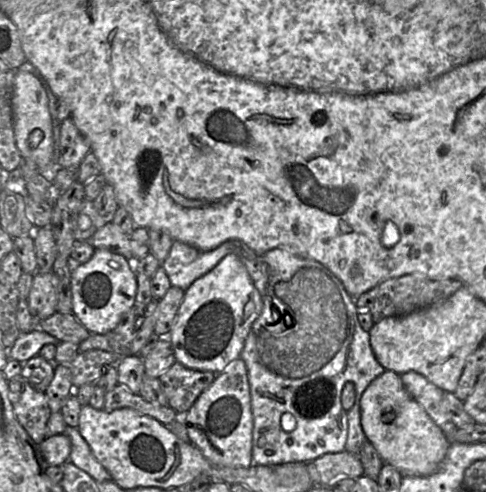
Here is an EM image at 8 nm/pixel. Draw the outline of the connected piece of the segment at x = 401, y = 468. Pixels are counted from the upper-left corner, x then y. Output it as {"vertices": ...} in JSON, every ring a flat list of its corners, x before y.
{"vertices":[[385,370,366,388,360,399,361,426,367,440,375,447,384,463,396,468,402,475,429,476,437,471,451,443,423,407,405,389,400,375]]}

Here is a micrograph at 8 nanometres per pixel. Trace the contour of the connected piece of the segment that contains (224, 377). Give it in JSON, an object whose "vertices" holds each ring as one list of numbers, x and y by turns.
{"vertices":[[238,358,216,374,212,384,186,413,178,413,185,424,190,443,210,462,249,468,252,465,253,414,245,362]]}

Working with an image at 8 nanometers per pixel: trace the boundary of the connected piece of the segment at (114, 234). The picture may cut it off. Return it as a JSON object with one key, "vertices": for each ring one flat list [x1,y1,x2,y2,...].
{"vertices":[[106,223,90,239,79,242,88,242,96,250,108,250,109,252,122,255,133,263,136,261,132,252,130,236,112,223]]}

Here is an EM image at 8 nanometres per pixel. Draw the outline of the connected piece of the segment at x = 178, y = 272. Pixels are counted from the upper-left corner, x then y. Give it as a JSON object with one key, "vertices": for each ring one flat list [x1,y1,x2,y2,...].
{"vertices":[[174,240,167,258,161,263,161,267,167,273,171,285,185,291,195,280,211,271,228,254,237,255,245,265,240,255,242,245,245,244,232,245,232,242,225,242,214,249,203,250,186,242]]}

